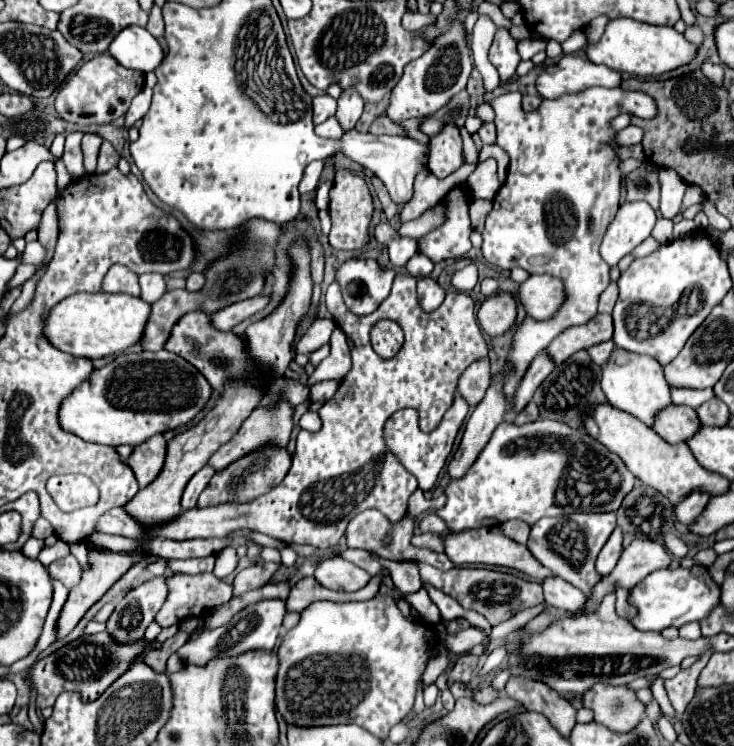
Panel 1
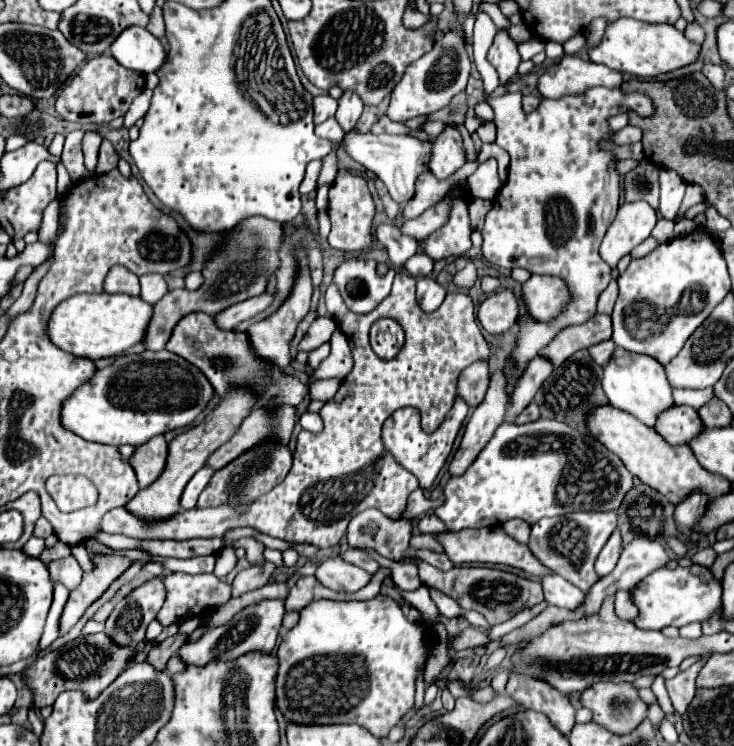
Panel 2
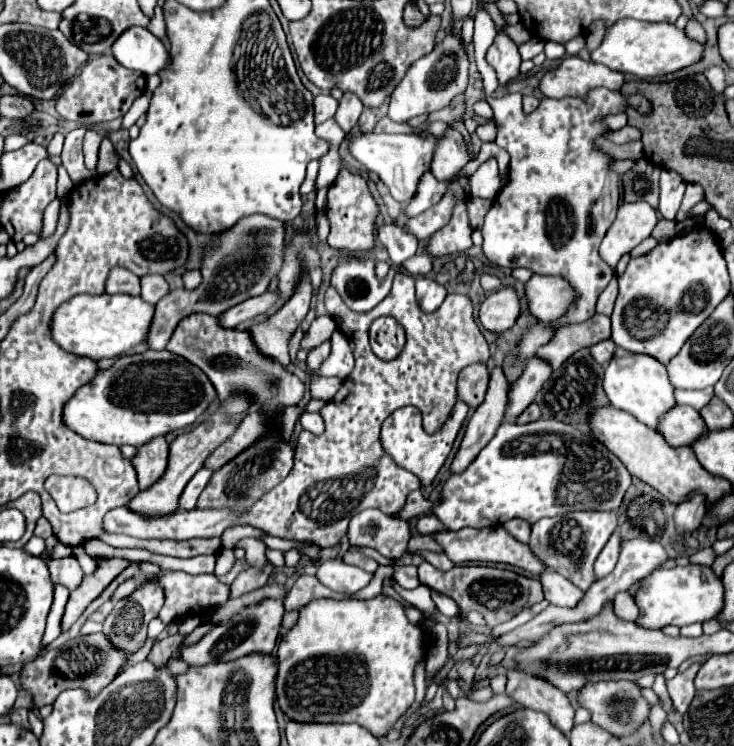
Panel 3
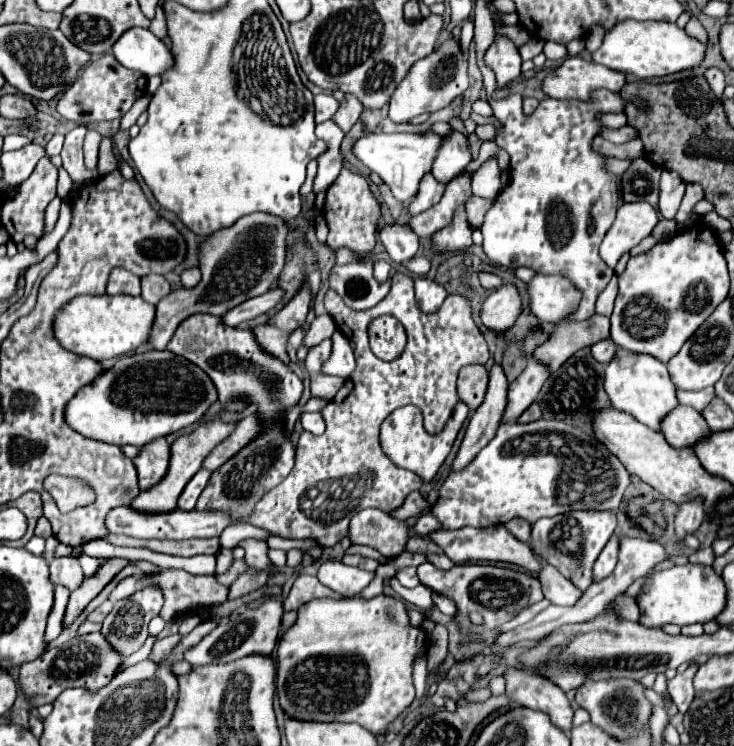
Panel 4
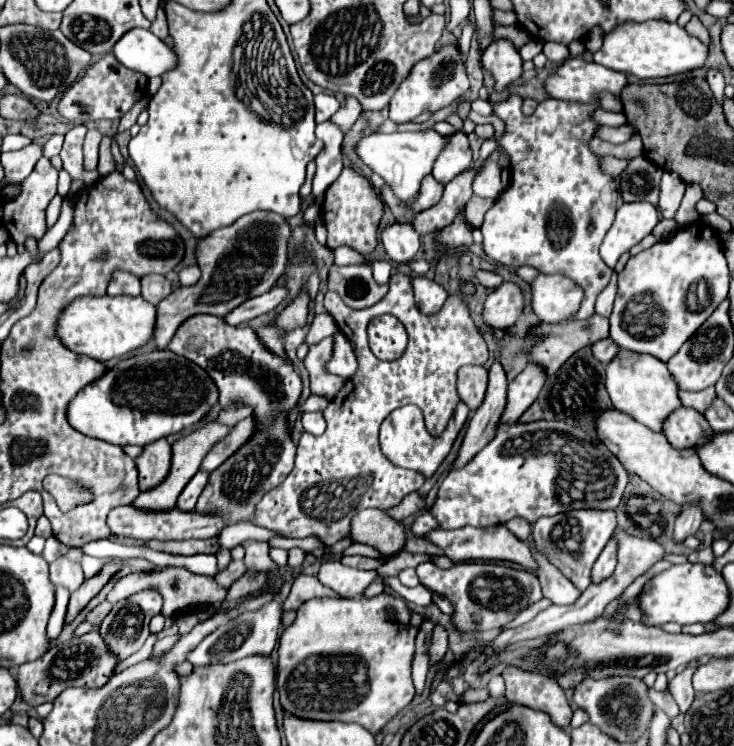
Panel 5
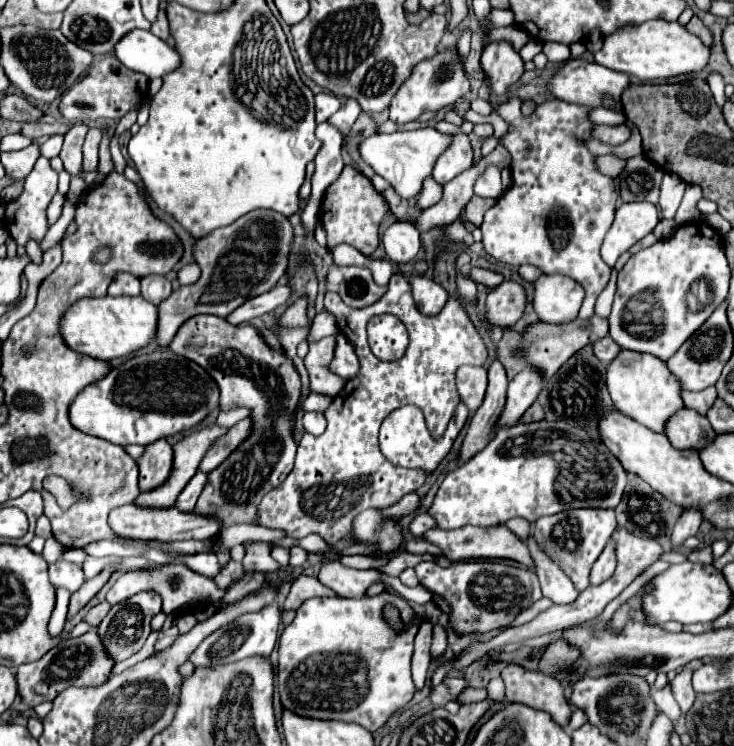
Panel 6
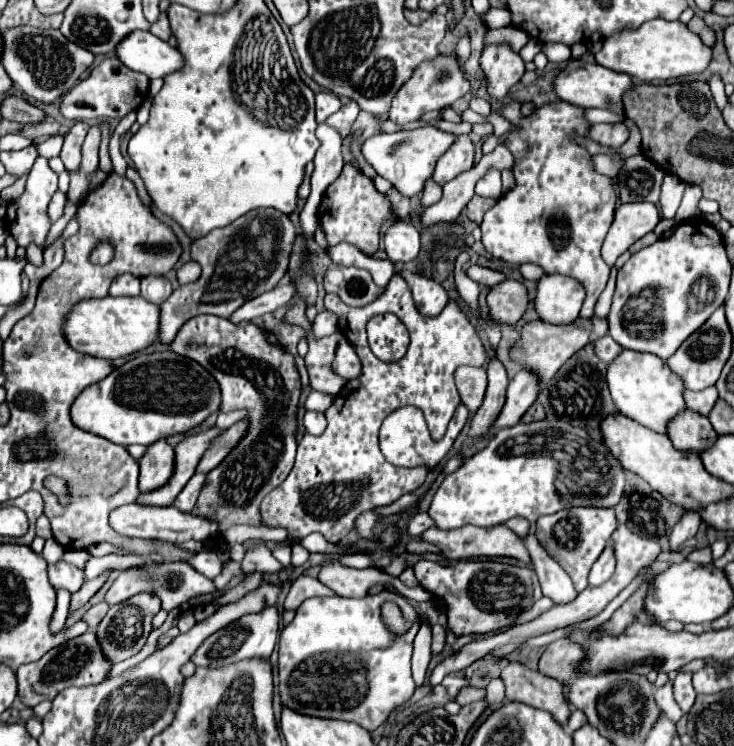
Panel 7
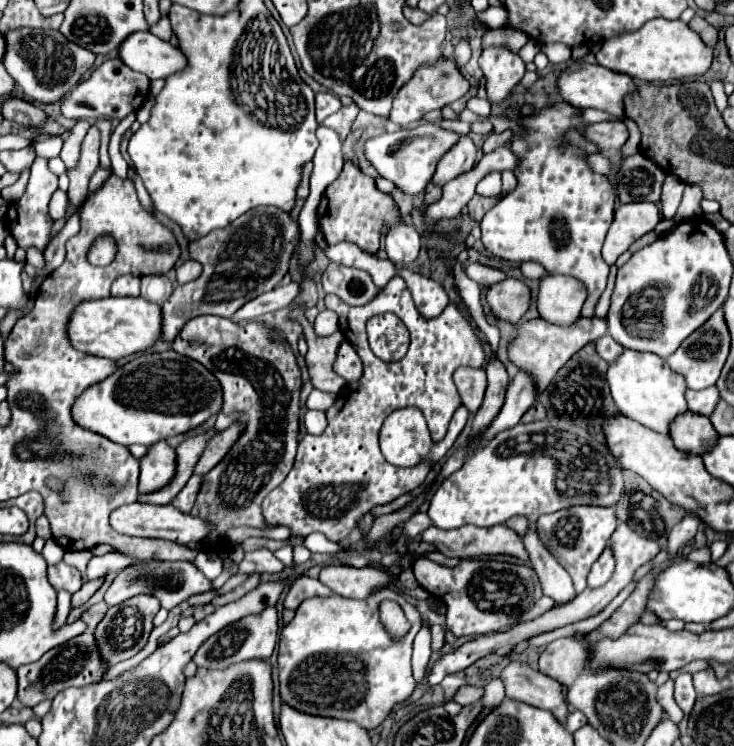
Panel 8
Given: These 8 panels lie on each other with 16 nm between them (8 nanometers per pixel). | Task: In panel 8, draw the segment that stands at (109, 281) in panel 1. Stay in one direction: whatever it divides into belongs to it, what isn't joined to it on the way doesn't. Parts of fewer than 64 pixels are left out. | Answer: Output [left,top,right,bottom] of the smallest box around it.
[110,274,140,296]

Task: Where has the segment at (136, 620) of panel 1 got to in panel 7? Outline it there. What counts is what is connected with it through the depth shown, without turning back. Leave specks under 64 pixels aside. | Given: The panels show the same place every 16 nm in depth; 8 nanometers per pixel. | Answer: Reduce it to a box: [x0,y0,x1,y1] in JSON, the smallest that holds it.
[96,592,160,662]

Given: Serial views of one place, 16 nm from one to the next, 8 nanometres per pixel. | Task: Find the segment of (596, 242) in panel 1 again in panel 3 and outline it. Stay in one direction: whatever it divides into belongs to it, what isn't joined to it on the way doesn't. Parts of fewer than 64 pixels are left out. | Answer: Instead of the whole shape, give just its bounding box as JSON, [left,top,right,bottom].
[482,88,652,362]

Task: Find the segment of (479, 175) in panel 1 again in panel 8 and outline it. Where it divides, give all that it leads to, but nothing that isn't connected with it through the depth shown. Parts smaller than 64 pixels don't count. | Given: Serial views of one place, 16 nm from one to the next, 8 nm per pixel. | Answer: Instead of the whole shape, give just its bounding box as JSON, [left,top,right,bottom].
[476,172,502,196]

